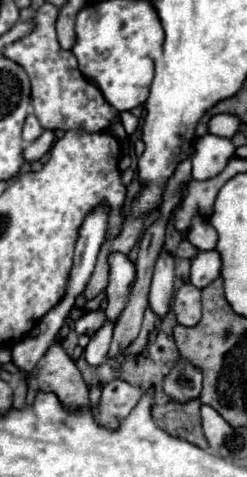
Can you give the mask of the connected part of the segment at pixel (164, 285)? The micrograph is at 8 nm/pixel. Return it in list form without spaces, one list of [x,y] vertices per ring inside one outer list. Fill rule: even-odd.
[[[163,248],[155,264],[153,284],[149,292],[149,306],[157,316],[165,316],[169,310],[173,298],[173,268],[175,268],[175,256]]]

